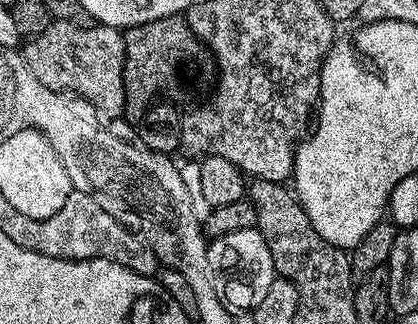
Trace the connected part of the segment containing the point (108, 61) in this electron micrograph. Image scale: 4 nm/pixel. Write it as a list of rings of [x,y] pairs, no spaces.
[[[53,20],[42,34],[31,37],[23,45],[23,52],[23,67],[28,68],[42,86],[81,96],[105,118],[123,117],[124,32],[121,29],[97,23],[90,28],[79,28],[70,22]]]

